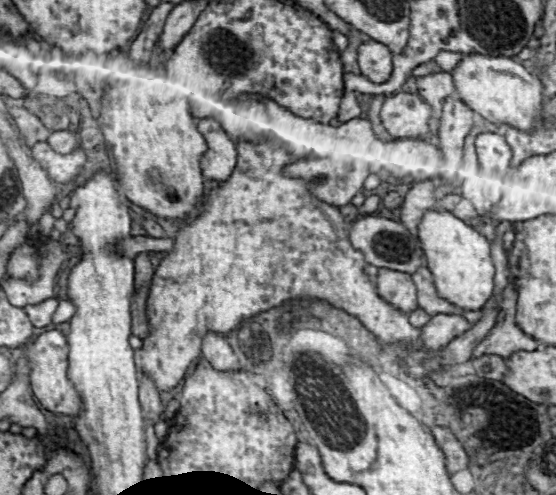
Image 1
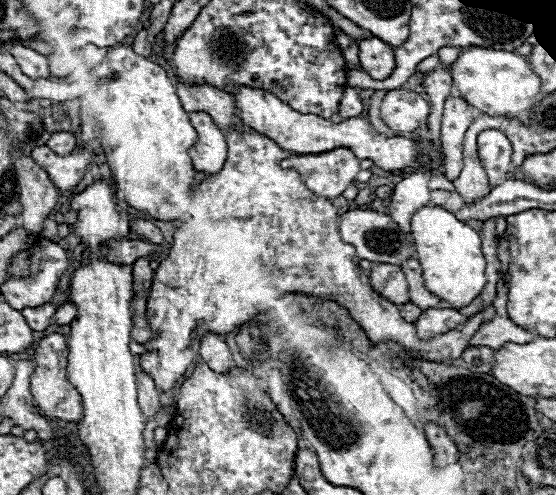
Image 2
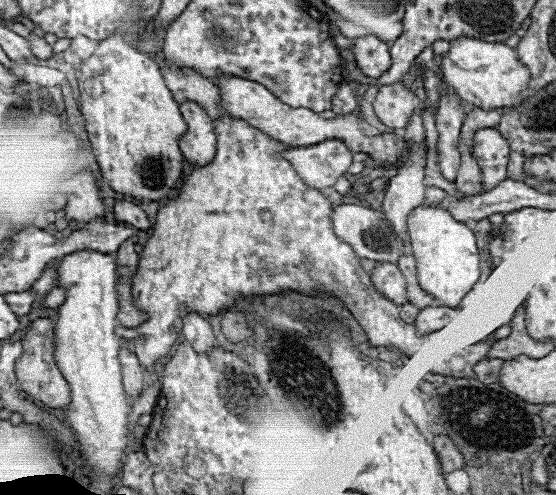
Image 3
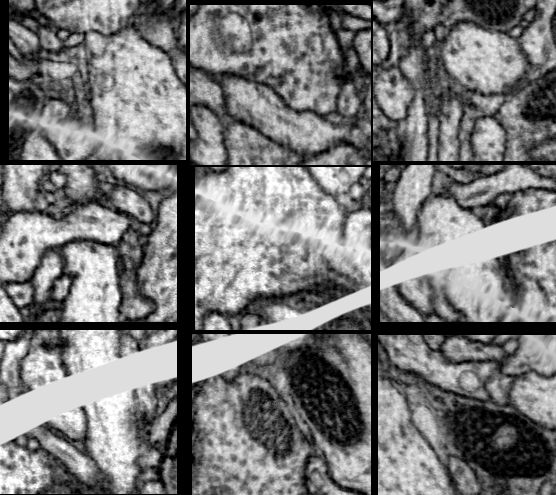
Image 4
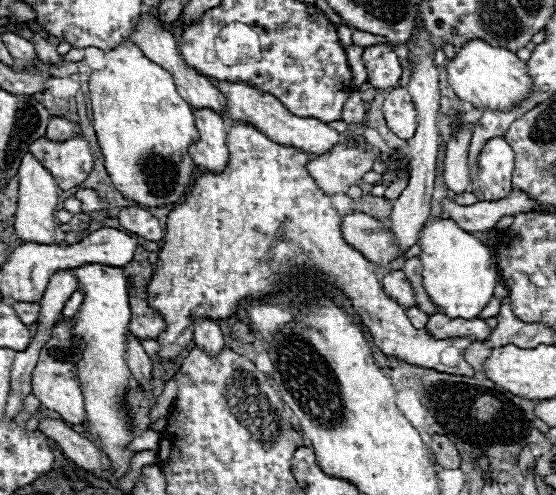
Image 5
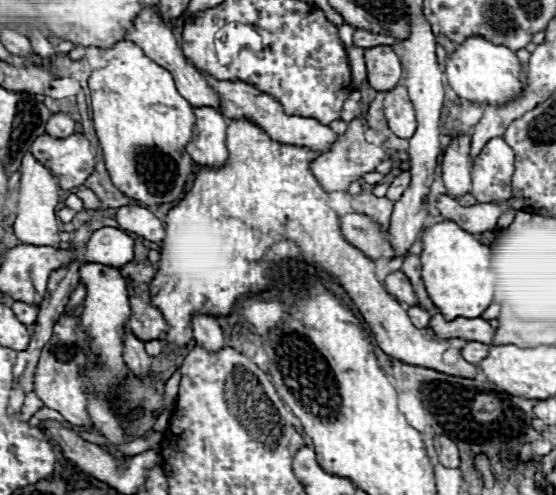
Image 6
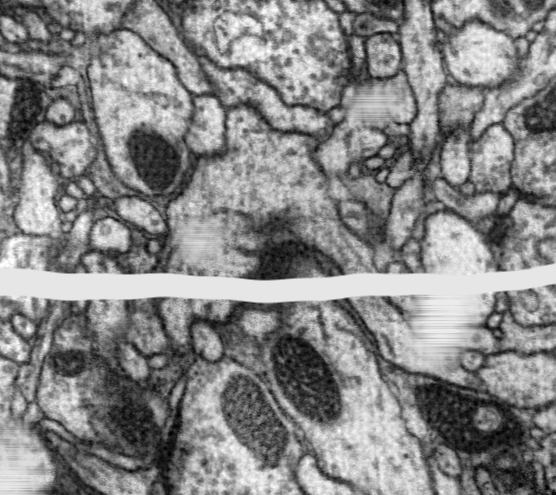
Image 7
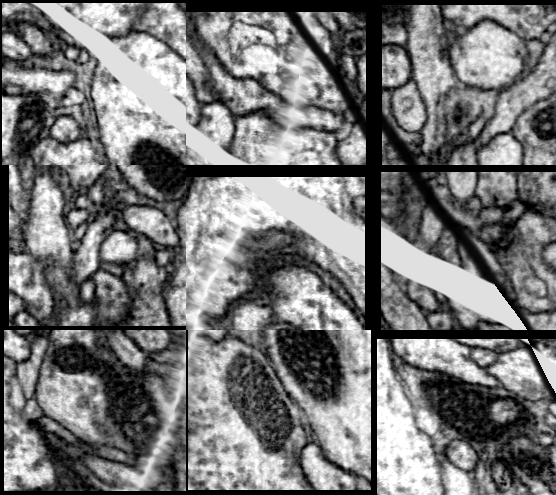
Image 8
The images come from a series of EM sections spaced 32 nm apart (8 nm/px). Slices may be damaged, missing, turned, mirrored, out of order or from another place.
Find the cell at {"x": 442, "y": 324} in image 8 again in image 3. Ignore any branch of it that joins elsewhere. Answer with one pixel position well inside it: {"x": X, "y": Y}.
{"x": 409, "y": 312}

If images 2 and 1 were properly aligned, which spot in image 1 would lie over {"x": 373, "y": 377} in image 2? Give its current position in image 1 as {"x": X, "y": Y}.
{"x": 382, "y": 383}

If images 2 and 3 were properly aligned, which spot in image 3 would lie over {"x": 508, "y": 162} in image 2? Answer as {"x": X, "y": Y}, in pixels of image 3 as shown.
{"x": 506, "y": 162}

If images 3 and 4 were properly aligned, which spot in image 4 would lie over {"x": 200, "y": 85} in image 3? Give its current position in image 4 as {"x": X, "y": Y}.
{"x": 210, "y": 91}

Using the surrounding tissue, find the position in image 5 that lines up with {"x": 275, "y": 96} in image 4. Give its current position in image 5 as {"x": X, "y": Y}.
{"x": 280, "y": 104}

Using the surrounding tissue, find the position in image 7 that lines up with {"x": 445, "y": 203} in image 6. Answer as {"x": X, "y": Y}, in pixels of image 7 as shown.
{"x": 445, "y": 189}

